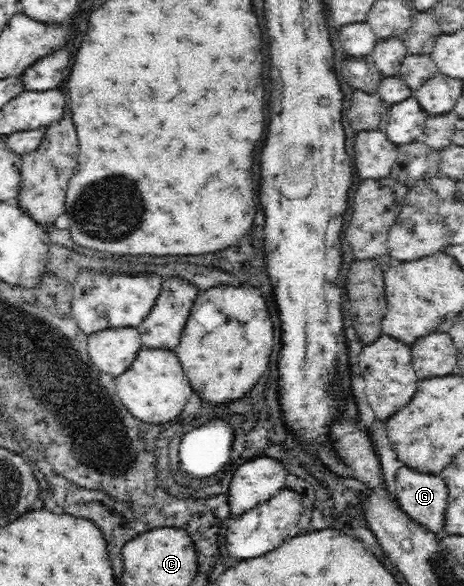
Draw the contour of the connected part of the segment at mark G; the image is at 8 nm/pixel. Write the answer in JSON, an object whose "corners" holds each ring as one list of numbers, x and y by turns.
{"corners":[[402,466,396,474,395,496,398,506,411,519,432,532,442,530,448,490,438,474,420,474]]}

